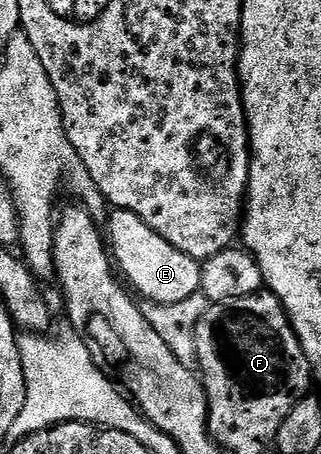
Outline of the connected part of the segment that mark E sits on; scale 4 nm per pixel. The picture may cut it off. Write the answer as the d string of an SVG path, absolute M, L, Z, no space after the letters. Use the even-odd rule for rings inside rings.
M118 209L110 214L107 237L111 242L111 257L123 277L125 272L124 280L134 290L137 288L143 296L149 297L145 299L153 303L175 303L199 292L201 262L171 247L171 243L167 243L167 239L163 239L154 229L147 227L147 223L139 219L139 215L126 209Z

